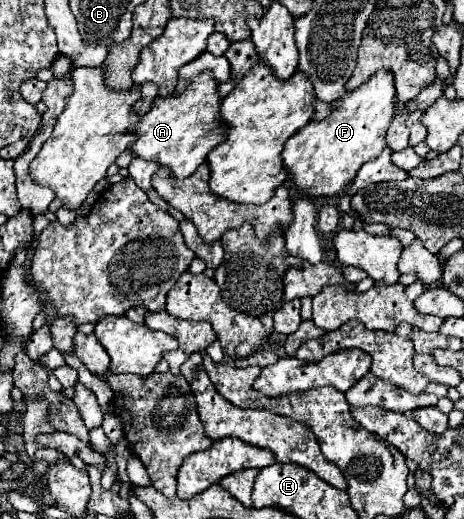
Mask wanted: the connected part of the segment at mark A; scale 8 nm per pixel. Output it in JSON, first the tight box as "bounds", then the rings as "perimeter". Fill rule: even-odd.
{"bounds":[131,74,229,178],"perimeter":[[[199,74],[179,96],[157,96],[151,110],[135,126],[137,140],[131,150],[139,158],[157,160],[161,166],[171,168],[175,178],[191,176],[191,172],[207,160],[207,154],[225,142],[229,134],[221,118],[221,100],[223,96],[219,94],[219,82],[215,82],[209,74]]]}

